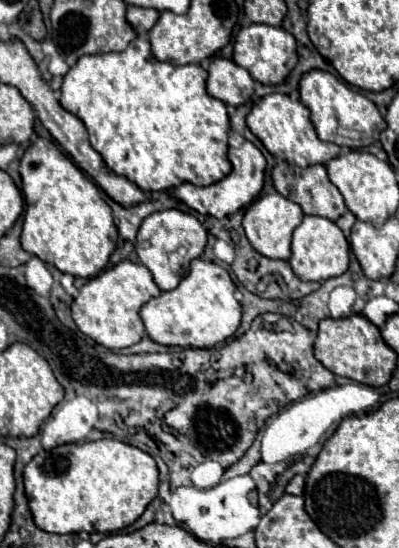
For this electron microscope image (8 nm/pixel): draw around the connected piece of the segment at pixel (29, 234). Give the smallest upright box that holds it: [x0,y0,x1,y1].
[18,137,118,279]

